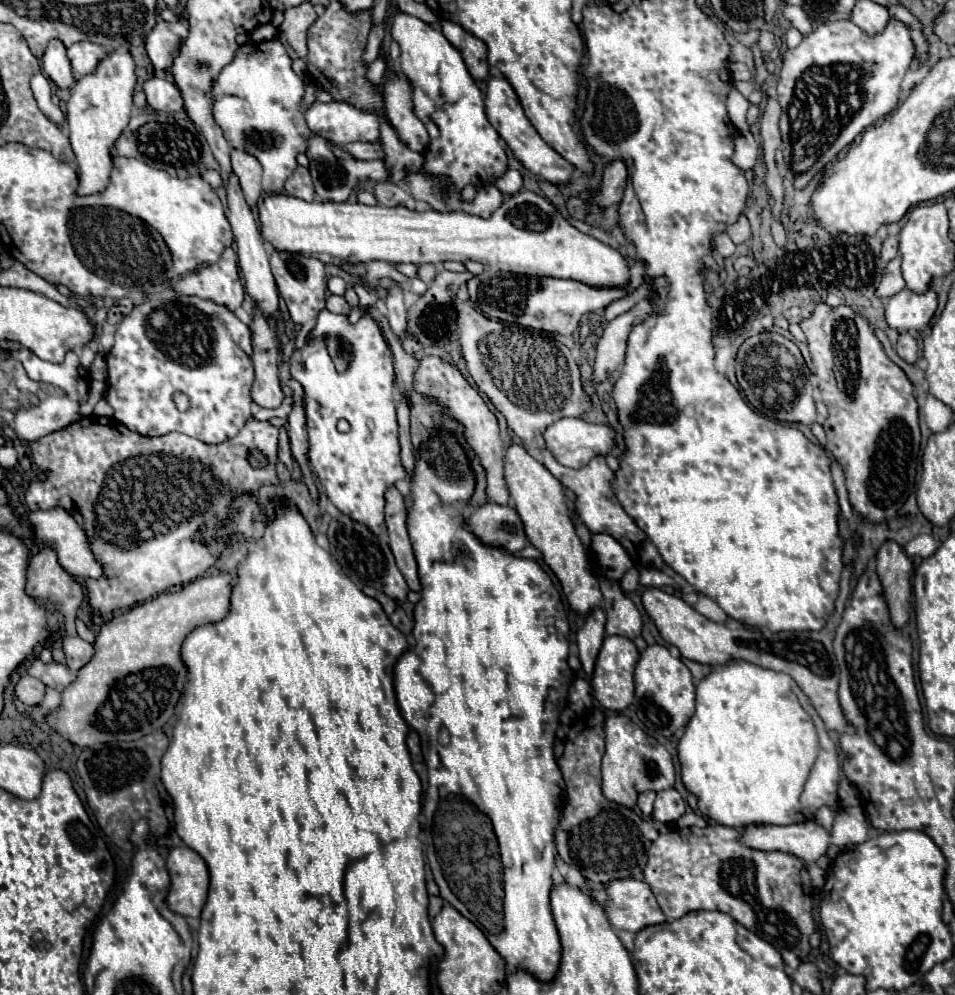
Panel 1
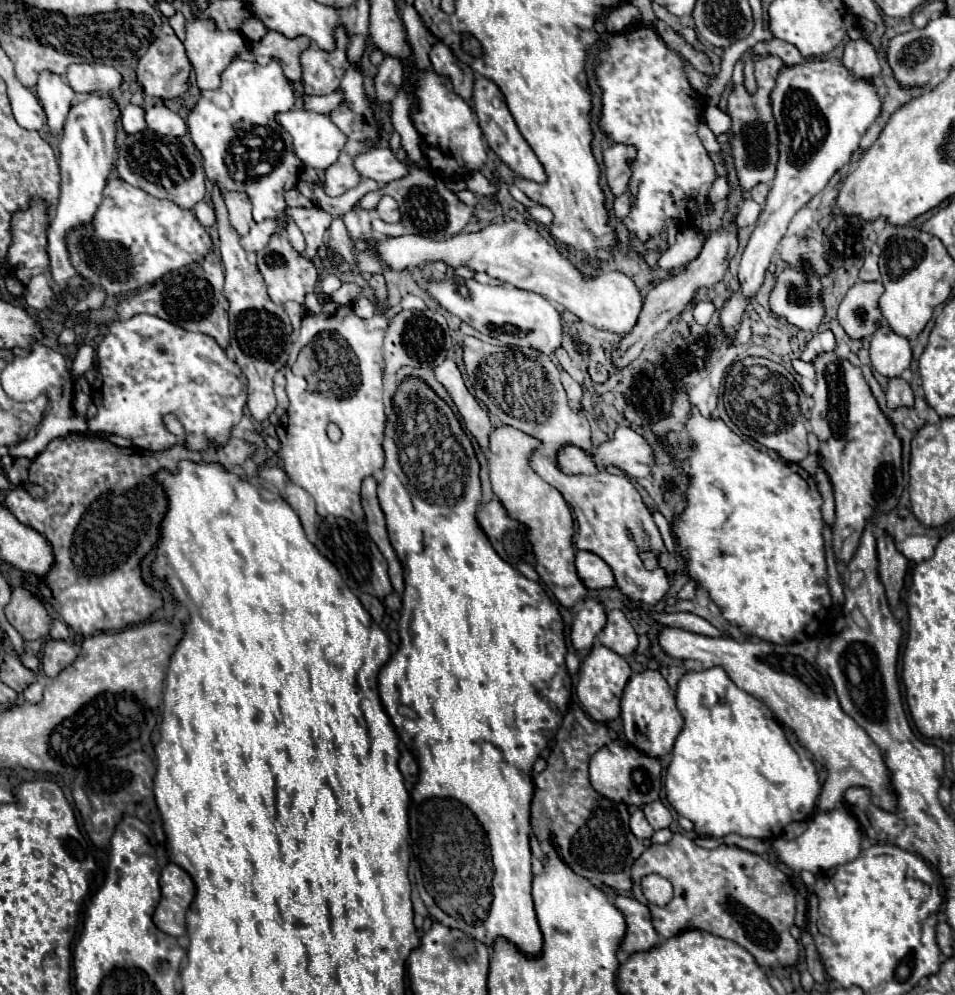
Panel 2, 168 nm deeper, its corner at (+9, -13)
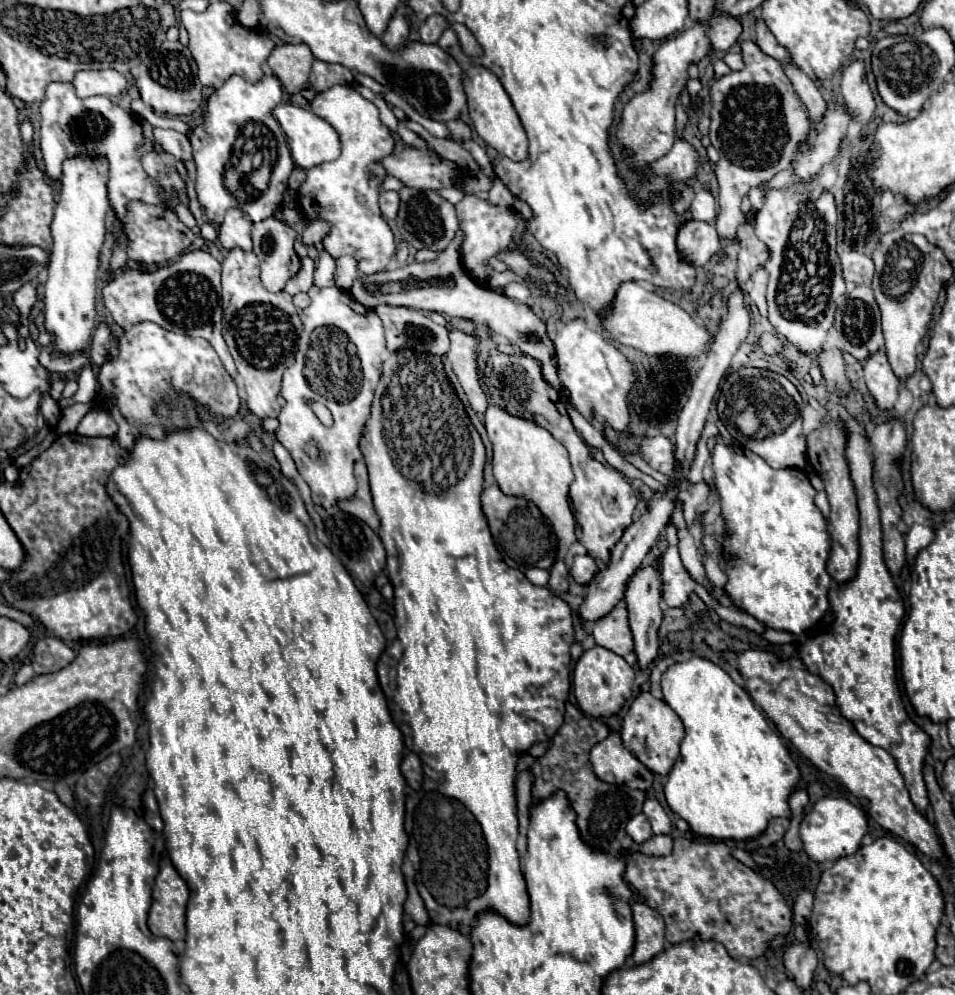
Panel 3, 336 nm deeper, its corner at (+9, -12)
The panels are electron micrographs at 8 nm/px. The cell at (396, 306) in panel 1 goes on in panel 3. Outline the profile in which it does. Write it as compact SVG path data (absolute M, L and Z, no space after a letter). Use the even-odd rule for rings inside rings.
M337 84L317 94L311 110L341 134L341 156L307 170L307 180L299 188L299 210L307 220L323 218L333 224L331 232L323 238L323 248L333 258L343 254L359 258L359 272L363 276L383 272L395 252L395 238L377 204L379 184L385 178L379 160L393 152L395 138L381 122L379 108L351 86Z

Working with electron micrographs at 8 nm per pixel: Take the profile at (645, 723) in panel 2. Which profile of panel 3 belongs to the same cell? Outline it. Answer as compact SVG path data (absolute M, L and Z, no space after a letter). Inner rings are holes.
M641 692L631 702L631 708L627 716L623 718L623 728L621 728L621 738L623 738L625 748L633 752L651 772L661 774L661 776L669 774L671 766L675 764L683 734L685 734L683 722L679 720L679 716L671 710L671 706L665 700L655 698L651 692Z

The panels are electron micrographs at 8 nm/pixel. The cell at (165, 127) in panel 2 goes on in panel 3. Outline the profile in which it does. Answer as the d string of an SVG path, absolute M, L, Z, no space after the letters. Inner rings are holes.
M153 128L153 136L155 140L173 156L177 156L179 160L187 162L191 160L191 142L185 134L177 132L177 130L165 130L165 128Z

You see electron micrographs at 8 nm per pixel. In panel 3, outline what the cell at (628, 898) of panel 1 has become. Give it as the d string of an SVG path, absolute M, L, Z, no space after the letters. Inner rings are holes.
M633 904L633 922L635 922L635 950L633 960L637 964L649 962L665 946L665 922L661 914L645 904Z

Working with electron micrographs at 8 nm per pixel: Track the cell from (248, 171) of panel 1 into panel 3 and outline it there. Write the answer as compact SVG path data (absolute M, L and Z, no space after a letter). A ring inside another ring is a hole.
M231 208L225 214L223 224L219 226L219 242L223 248L243 248L251 250L251 220L239 208Z

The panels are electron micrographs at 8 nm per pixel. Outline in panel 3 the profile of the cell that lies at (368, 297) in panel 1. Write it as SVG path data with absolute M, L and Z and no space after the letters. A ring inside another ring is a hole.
M321 252L317 258L317 268L315 268L315 286L335 286L335 260L327 254Z

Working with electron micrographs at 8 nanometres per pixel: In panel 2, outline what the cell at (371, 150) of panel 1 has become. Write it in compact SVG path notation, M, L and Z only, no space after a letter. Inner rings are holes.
M377 147L371 153L363 153L355 159L355 169L361 177L375 179L379 183L391 183L409 173L409 169L397 161L389 147Z

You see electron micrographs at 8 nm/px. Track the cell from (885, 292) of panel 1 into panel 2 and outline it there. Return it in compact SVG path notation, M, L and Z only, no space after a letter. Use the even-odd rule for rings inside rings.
M857 281L841 301L837 319L853 341L871 337L875 329L881 325L883 315L879 313L879 305L877 305L881 293L883 293L883 285L879 285L879 281L873 283Z

